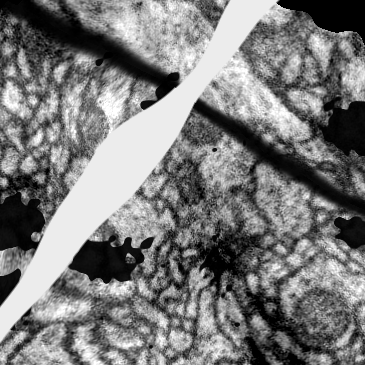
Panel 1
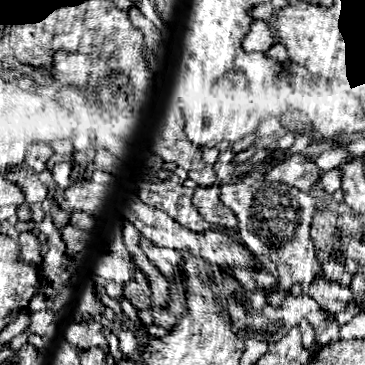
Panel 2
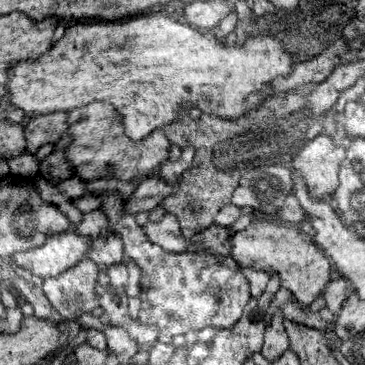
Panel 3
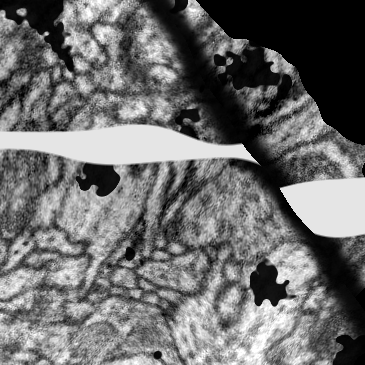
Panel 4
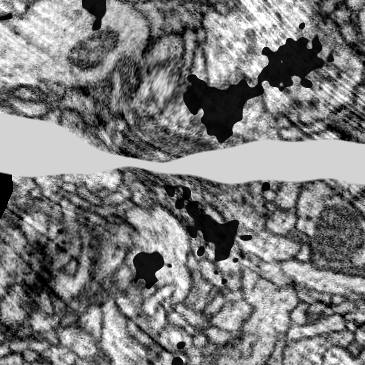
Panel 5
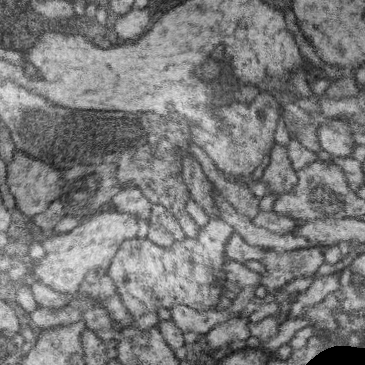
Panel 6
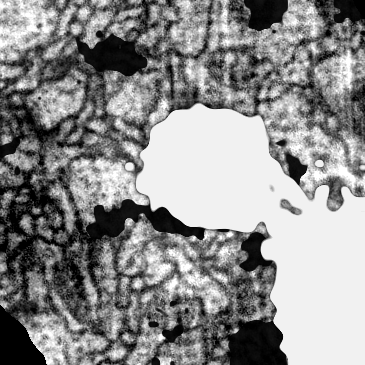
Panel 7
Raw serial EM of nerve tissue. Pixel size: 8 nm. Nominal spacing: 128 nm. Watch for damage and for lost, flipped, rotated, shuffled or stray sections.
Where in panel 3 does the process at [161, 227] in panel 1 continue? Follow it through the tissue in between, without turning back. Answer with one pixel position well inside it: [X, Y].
[270, 247]

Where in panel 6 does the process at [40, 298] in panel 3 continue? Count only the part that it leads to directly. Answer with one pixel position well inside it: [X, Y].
[323, 287]

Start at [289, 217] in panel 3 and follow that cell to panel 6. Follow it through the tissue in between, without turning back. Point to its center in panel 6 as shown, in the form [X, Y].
[52, 217]

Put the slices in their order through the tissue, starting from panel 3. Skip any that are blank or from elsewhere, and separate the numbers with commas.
3, 6, 1, 5, 2, 7, 4

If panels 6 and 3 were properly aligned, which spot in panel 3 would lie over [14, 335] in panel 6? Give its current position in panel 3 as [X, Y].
[348, 343]

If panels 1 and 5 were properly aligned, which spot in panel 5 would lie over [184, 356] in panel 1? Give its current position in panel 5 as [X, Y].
[267, 319]

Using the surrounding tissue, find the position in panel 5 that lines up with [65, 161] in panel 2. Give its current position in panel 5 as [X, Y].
[69, 101]

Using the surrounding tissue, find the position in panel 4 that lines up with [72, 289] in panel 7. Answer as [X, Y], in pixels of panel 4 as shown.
[14, 216]

